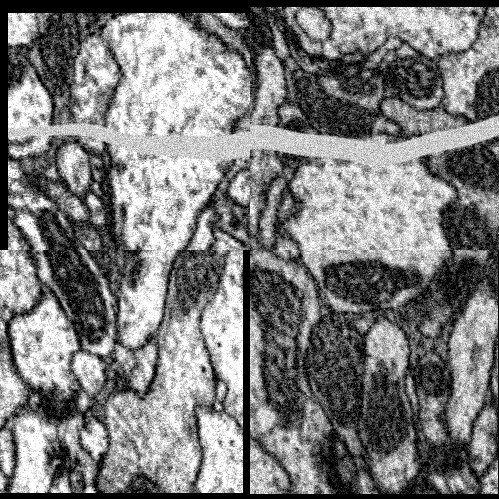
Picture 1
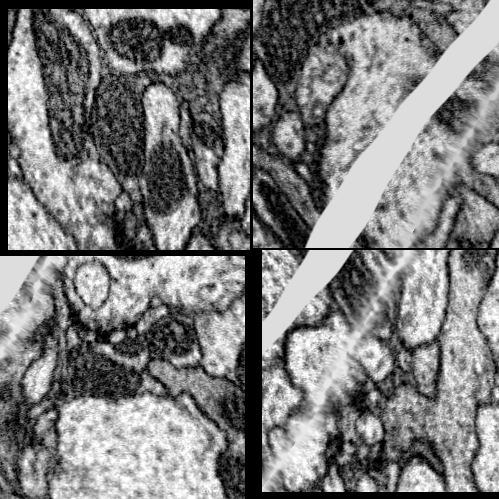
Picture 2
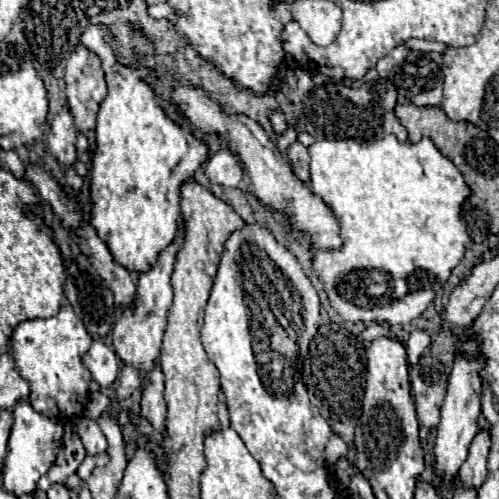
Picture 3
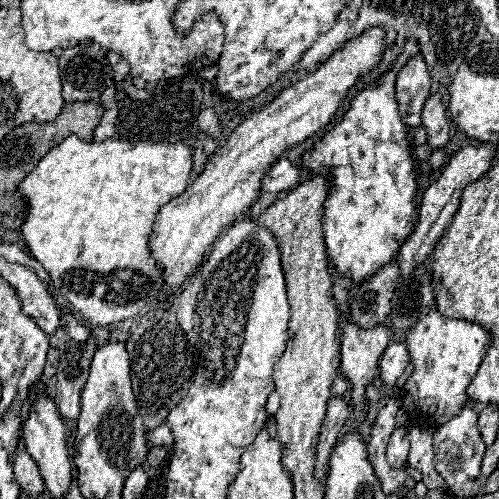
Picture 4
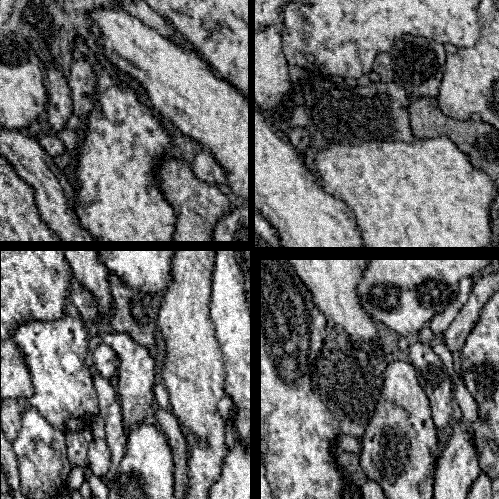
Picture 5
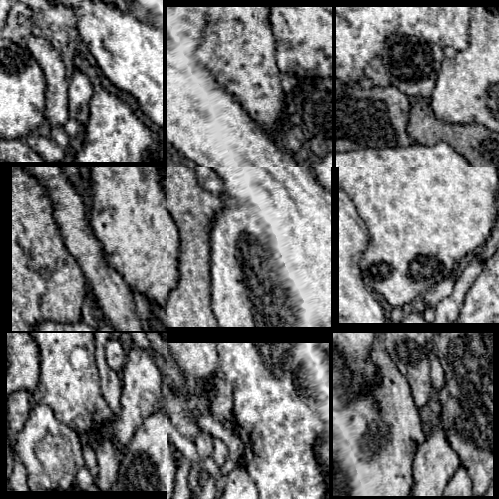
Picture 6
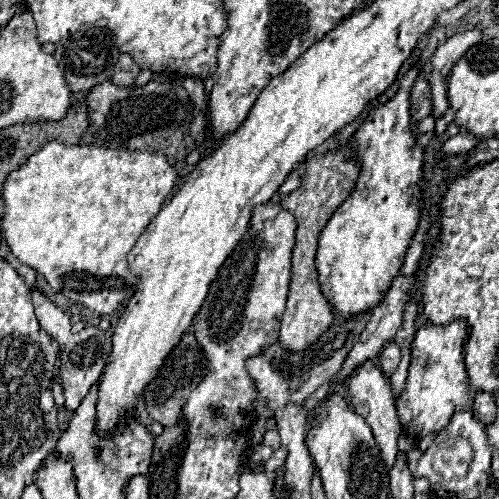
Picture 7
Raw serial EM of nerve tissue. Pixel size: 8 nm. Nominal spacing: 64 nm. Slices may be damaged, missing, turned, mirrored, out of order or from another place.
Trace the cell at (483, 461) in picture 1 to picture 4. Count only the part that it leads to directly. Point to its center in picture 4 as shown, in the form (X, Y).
(25, 472)

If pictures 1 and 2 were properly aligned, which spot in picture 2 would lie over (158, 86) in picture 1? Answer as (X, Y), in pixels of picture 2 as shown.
(390, 81)

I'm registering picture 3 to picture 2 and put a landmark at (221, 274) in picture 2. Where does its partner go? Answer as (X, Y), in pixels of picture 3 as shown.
(466, 10)

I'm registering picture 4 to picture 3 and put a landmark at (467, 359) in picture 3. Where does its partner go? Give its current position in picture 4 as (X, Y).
(32, 359)

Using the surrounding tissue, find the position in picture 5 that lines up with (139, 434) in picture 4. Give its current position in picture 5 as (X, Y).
(370, 444)

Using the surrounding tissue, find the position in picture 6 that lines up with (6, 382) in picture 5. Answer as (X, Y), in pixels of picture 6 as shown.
(14, 377)

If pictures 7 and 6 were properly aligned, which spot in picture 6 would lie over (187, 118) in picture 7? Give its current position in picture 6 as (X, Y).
(308, 120)

